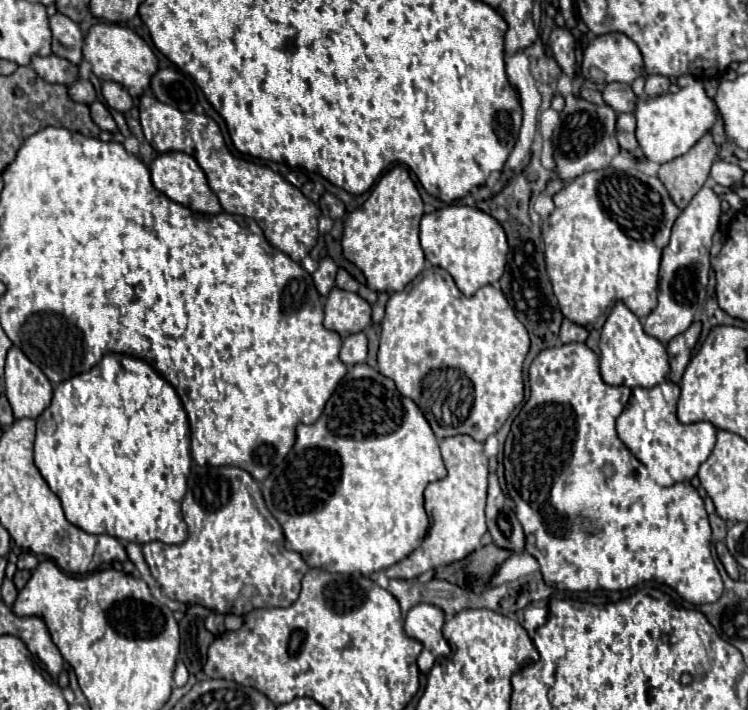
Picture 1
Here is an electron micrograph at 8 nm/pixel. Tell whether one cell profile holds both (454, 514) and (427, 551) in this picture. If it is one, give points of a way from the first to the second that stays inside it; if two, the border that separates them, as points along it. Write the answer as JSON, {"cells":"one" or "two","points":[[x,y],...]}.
{"cells":"one","points":[[434,531]]}

